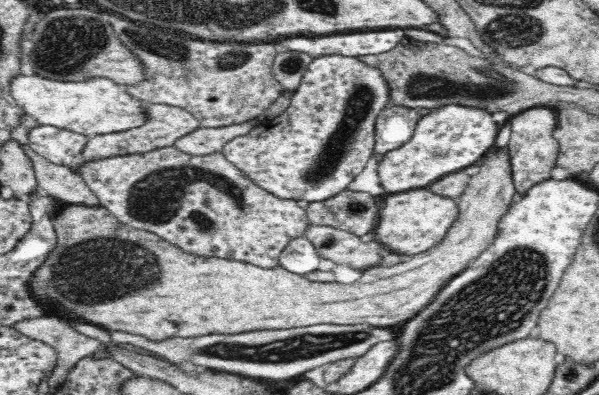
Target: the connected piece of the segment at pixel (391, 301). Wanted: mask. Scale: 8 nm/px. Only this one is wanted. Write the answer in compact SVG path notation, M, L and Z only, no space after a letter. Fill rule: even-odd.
M491 148L477 163L478 172L468 181L463 195L457 199L459 215L449 229L441 245L411 256L407 263L386 267L376 266L362 270L361 277L351 283L321 283L308 280L305 276L291 273L280 266L271 269L261 268L241 261L229 261L217 257L198 257L161 239L153 233L121 224L107 209L99 206L65 205L65 209L55 216L52 223L57 236L55 249L48 259L39 266L31 279L31 292L45 308L52 313L55 308L65 318L85 320L86 323L100 325L109 331L118 330L145 337L149 341L169 338L197 338L211 333L235 335L259 329L291 329L291 327L311 327L317 324L357 325L369 324L381 329L393 327L413 319L424 307L431 303L458 273L469 267L470 263L491 245L498 233L499 221L505 216L516 193L511 178L511 156L509 148L501 151ZM107 279L107 295L123 295L107 301L91 301L83 297L105 295L101 281Z

